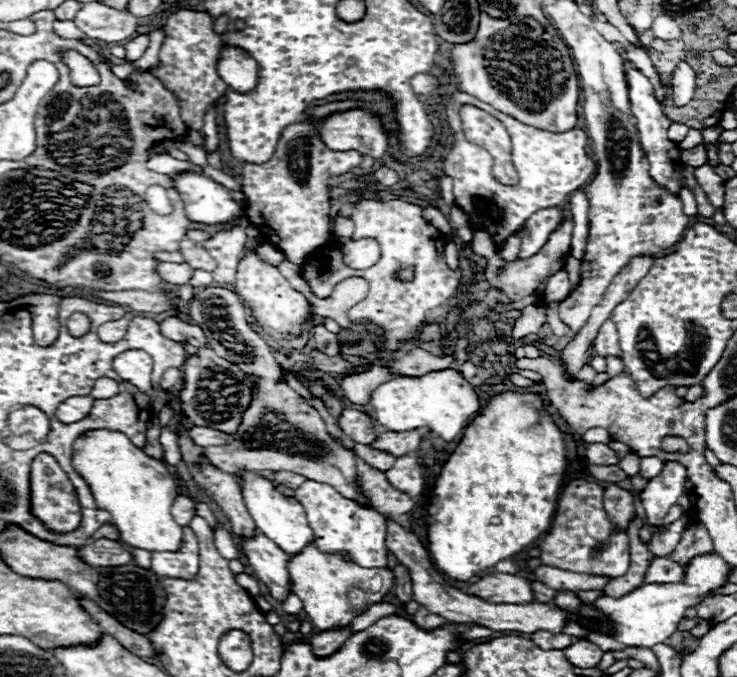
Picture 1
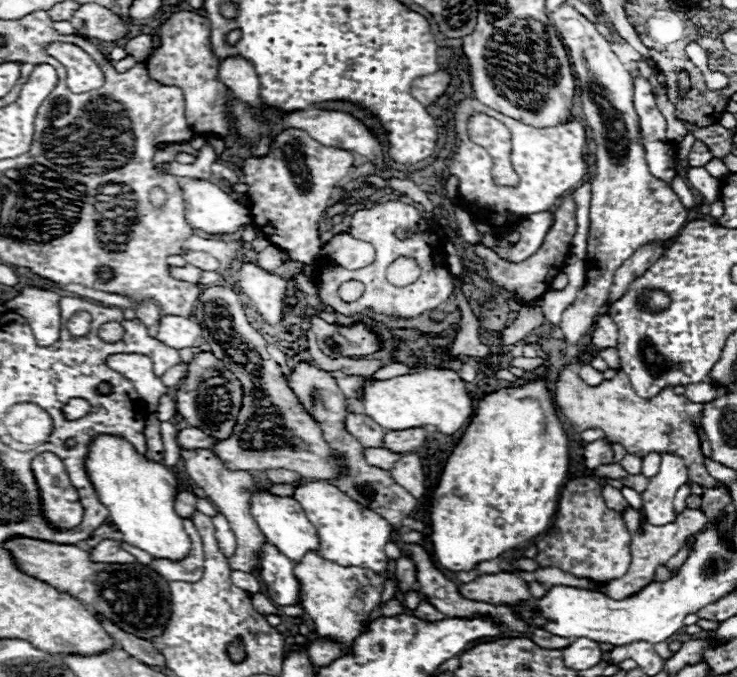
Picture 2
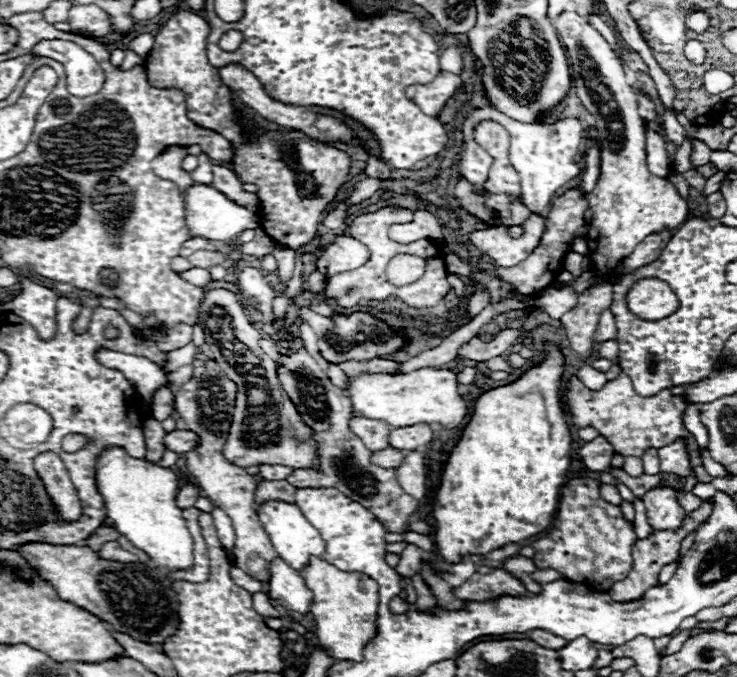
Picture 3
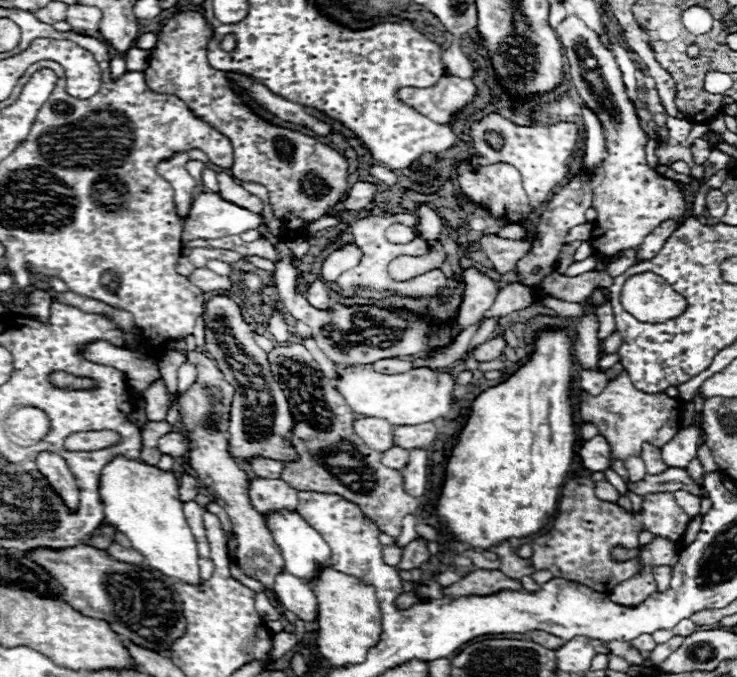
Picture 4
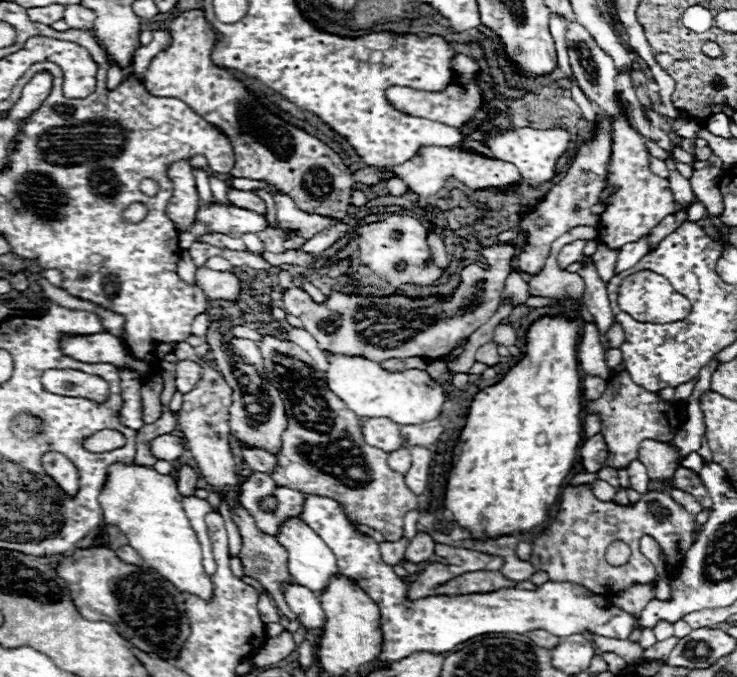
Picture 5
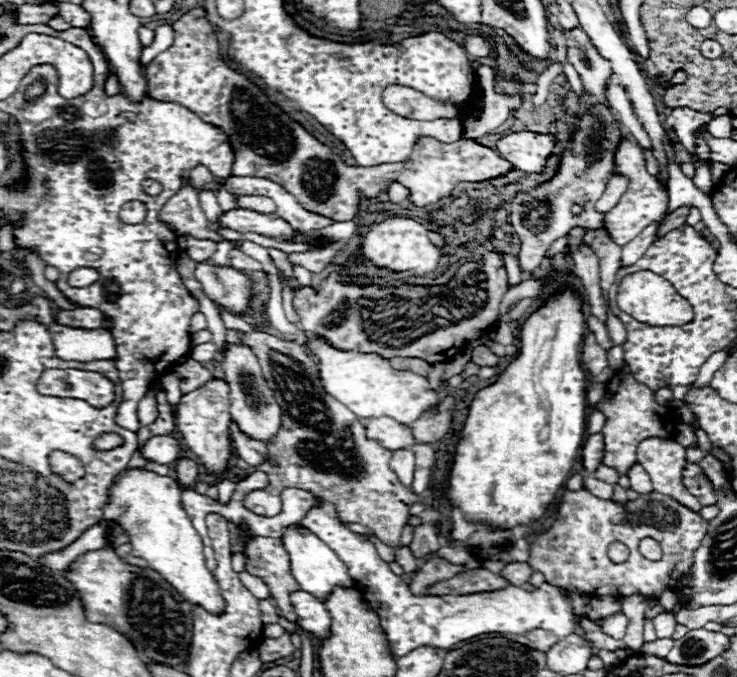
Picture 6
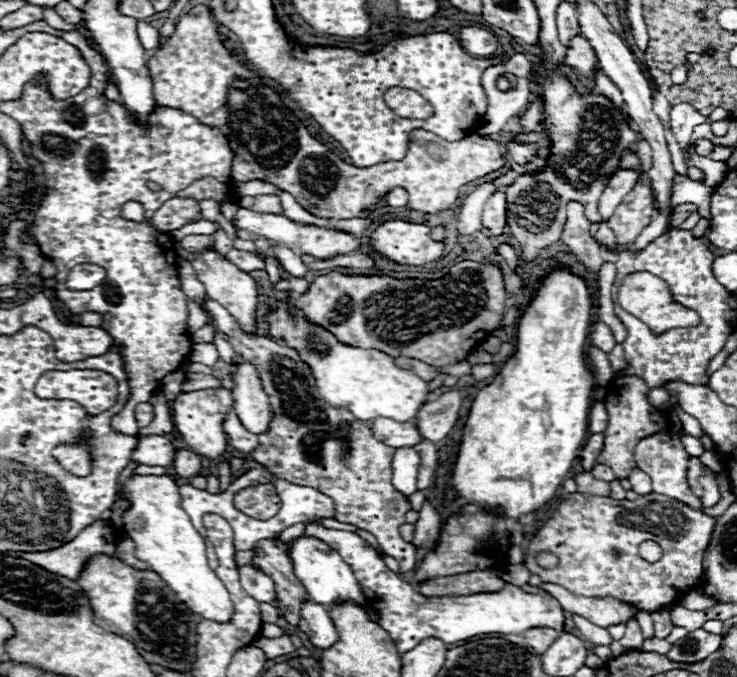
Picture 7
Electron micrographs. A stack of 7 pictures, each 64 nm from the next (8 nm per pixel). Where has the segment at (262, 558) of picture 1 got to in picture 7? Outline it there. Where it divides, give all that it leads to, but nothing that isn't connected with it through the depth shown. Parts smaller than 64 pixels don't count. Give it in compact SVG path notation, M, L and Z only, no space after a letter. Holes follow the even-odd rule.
M306 600L300 610L300 630L308 634L310 642L324 650L330 648L338 640L338 632L334 628L334 622L328 614L328 610L312 600Z

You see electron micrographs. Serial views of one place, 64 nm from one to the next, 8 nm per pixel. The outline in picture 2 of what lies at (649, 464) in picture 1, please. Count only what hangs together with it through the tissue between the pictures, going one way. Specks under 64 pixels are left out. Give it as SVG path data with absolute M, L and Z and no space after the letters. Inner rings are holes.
M652 454L652 456L644 456L642 458L642 474L646 476L646 478L652 478L656 472L658 472L658 468L660 468L660 454Z

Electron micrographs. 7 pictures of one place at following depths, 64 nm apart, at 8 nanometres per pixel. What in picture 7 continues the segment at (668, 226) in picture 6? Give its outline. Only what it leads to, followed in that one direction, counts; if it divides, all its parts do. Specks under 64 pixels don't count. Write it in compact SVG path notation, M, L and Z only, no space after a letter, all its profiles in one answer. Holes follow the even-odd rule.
M682 204L674 210L674 214L670 216L670 228L676 228L680 226L692 212L696 212L696 206L694 204Z

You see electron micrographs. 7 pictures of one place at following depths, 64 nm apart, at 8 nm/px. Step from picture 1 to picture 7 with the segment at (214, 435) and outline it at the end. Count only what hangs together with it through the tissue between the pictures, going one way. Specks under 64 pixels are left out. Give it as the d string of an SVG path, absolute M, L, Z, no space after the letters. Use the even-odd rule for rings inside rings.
M144 436L138 438L136 452L132 454L132 460L146 466L170 466L174 462L176 448L172 442L164 436Z

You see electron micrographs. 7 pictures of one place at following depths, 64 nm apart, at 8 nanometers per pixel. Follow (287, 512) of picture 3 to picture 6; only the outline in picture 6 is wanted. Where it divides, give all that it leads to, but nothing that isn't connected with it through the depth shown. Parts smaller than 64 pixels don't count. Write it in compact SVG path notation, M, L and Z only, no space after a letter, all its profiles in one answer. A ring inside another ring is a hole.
M292 524L284 530L282 534L282 544L284 548L288 550L290 554L290 570L292 570L292 576L296 578L296 582L300 584L302 590L314 594L318 600L324 600L332 588L338 584L338 586L344 586L344 588L354 588L356 584L352 584L352 578L348 576L348 570L346 566L342 564L342 560L336 556L336 552L332 552L316 534L312 534L308 528L300 526L300 524Z

